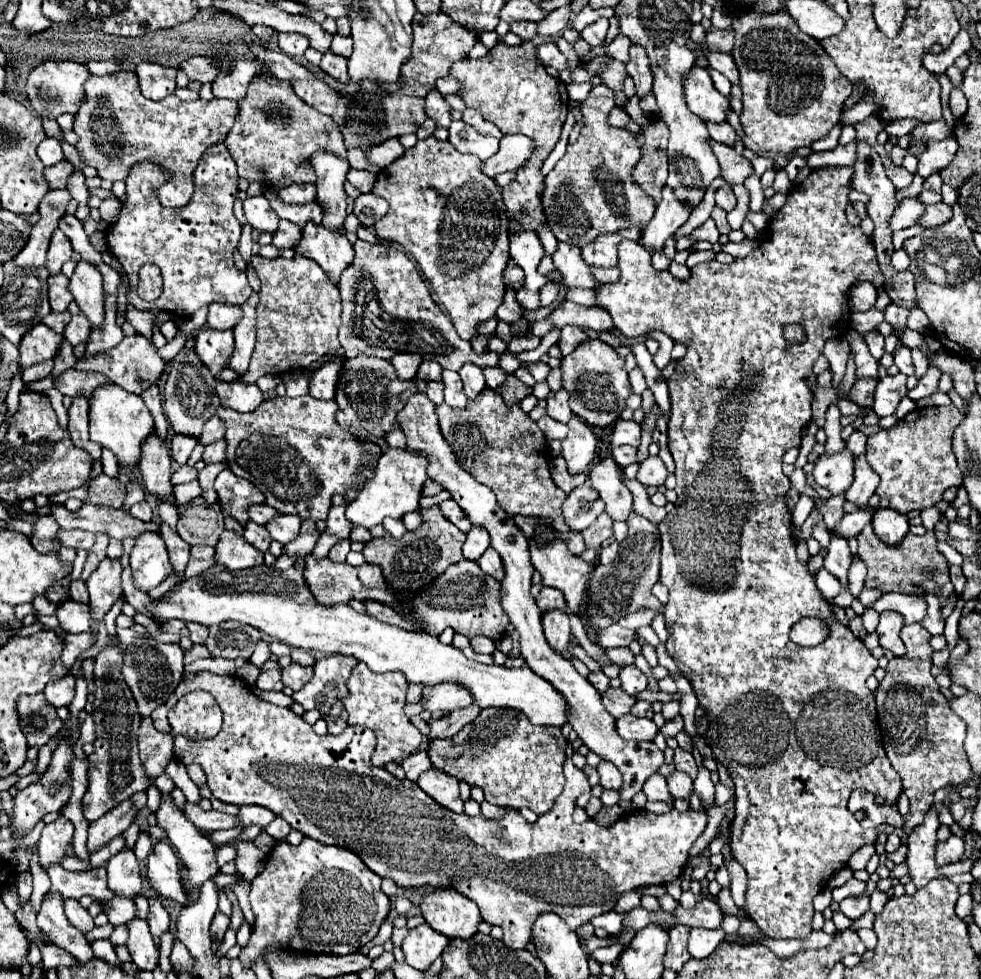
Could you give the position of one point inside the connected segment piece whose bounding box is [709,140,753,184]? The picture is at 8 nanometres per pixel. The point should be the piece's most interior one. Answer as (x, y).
(735, 168)

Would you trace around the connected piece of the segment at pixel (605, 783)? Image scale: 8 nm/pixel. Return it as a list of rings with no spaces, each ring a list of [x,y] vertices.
[[[603,760],[597,766],[597,772],[599,772],[599,778],[601,778],[599,784],[603,788],[611,788],[611,790],[619,790],[621,788],[621,772],[617,770],[617,766],[613,766],[611,762]]]

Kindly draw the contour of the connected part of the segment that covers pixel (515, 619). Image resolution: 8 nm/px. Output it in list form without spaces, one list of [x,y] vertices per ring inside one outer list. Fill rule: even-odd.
[[[405,392],[401,394],[403,400],[403,410],[397,412],[397,422],[401,426],[401,430],[407,436],[407,448],[409,450],[423,450],[427,452],[429,458],[429,478],[437,484],[441,484],[445,490],[449,490],[453,494],[453,498],[459,502],[459,506],[465,510],[467,518],[471,520],[471,524],[483,526],[489,536],[491,536],[491,546],[501,554],[503,564],[505,564],[505,578],[501,582],[501,604],[503,610],[507,612],[511,624],[515,626],[517,634],[519,634],[519,642],[521,642],[521,656],[525,658],[527,666],[539,674],[541,678],[549,680],[567,700],[569,708],[571,708],[571,672],[579,674],[571,660],[565,658],[563,654],[557,654],[543,636],[543,626],[541,626],[541,610],[537,610],[535,600],[531,598],[529,590],[531,590],[531,574],[533,574],[533,564],[529,560],[529,548],[527,548],[527,538],[523,536],[523,532],[515,526],[513,518],[509,514],[505,514],[505,510],[499,508],[493,490],[489,490],[487,486],[479,484],[477,480],[473,480],[459,464],[457,458],[453,454],[453,450],[447,446],[441,430],[439,430],[439,422],[437,422],[437,414],[435,414],[435,404],[429,402],[429,396],[425,392]]]

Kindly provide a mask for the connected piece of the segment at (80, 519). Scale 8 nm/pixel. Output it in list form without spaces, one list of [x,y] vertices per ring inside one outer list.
[[[85,502],[77,512],[71,512],[59,504],[53,504],[53,506],[49,504],[49,508],[59,528],[65,528],[65,530],[79,528],[89,532],[107,532],[109,536],[117,540],[123,540],[127,536],[139,536],[145,530],[159,532],[159,526],[155,522],[141,522],[121,508],[97,506],[89,502]]]

